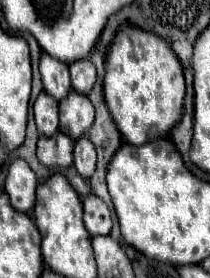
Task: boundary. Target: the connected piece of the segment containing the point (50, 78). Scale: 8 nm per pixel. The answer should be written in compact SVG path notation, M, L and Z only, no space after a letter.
M43 52L39 62L39 72L47 94L51 94L55 100L67 96L67 92L71 90L71 82L69 82L69 68L65 62L59 62L51 58L47 52Z

